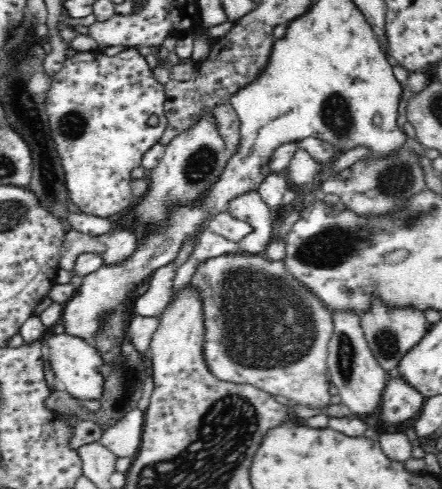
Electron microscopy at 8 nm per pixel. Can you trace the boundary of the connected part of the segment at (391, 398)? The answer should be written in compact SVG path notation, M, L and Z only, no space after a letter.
M390 374L378 408L380 424L383 422L388 430L395 430L400 424L419 416L425 399L402 377Z

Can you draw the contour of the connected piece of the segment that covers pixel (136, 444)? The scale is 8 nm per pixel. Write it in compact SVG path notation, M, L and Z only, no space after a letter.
M139 407L126 412L105 430L102 444L117 457L133 457L140 448L144 411Z

